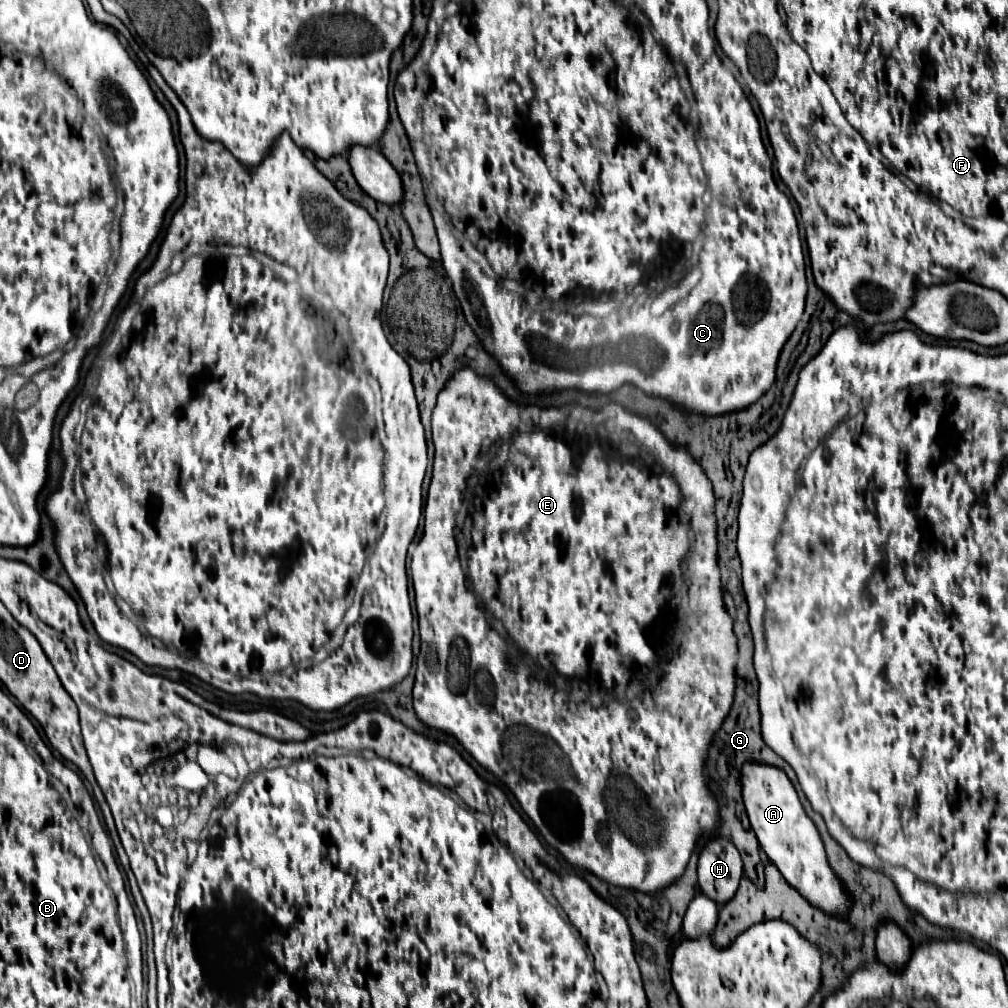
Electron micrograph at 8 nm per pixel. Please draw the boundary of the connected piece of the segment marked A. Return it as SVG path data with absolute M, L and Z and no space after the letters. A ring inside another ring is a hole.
M745 763L741 773L743 773L741 777L743 805L761 849L777 865L785 881L791 887L795 887L811 905L823 909L825 913L847 917L847 909L851 909L851 901L847 901L847 893L839 883L839 877L829 867L821 843L821 835L815 823L803 811L797 791L789 781L789 777L779 767L755 765L755 763Z

